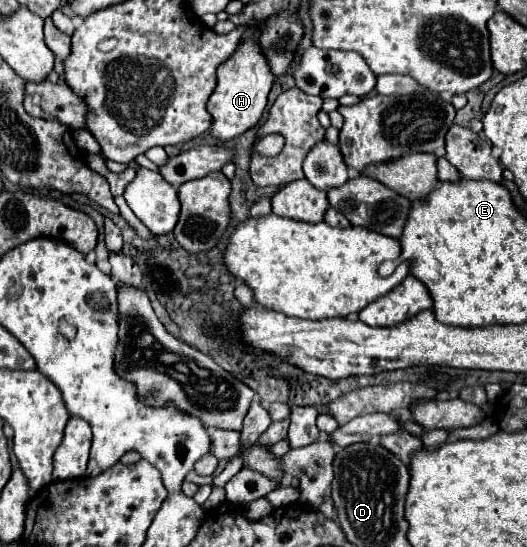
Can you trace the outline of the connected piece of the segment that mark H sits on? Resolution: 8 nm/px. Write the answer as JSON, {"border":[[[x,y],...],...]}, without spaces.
{"border":[[[248,27],[244,31],[244,37],[240,39],[240,45],[234,51],[234,55],[228,57],[216,71],[216,89],[208,101],[208,111],[214,117],[212,135],[216,139],[228,141],[232,137],[242,135],[244,131],[254,127],[264,113],[268,93],[270,93],[270,87],[276,77],[272,75],[270,65],[260,51],[258,37],[260,37],[260,31],[256,27],[252,27],[252,29]]]}

